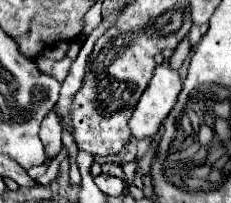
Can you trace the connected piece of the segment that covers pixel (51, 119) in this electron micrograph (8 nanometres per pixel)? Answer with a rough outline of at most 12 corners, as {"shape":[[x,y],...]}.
{"shape":[[51,110],[41,122],[39,138],[47,158],[61,150],[61,126]]}

